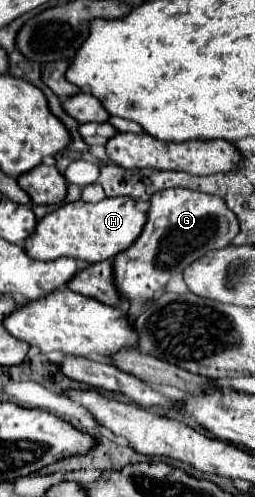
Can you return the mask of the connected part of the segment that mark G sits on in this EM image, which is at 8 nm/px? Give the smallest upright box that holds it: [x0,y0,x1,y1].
[115,189,239,319]

